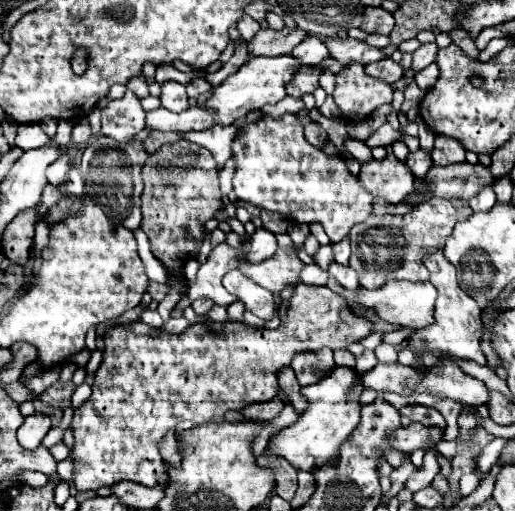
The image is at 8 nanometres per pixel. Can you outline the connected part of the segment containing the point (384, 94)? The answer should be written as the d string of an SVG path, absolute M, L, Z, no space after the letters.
M352 63L338 73L332 93L344 117L352 123L368 119L368 115L382 103L392 103L392 85L368 75L364 67L364 63Z

